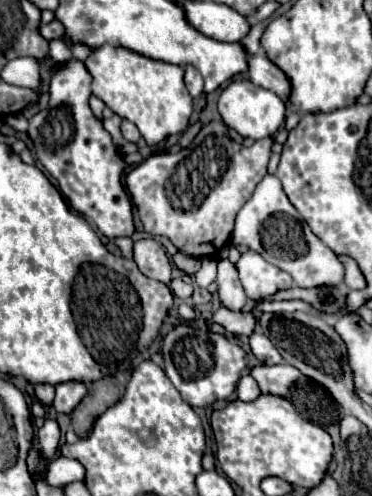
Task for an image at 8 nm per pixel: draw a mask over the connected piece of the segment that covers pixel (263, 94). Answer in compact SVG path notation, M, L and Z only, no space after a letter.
M233 81L229 87L223 89L219 97L219 113L227 127L235 129L241 137L251 137L253 141L265 139L285 123L285 105L279 97L267 89L259 89L251 81Z

